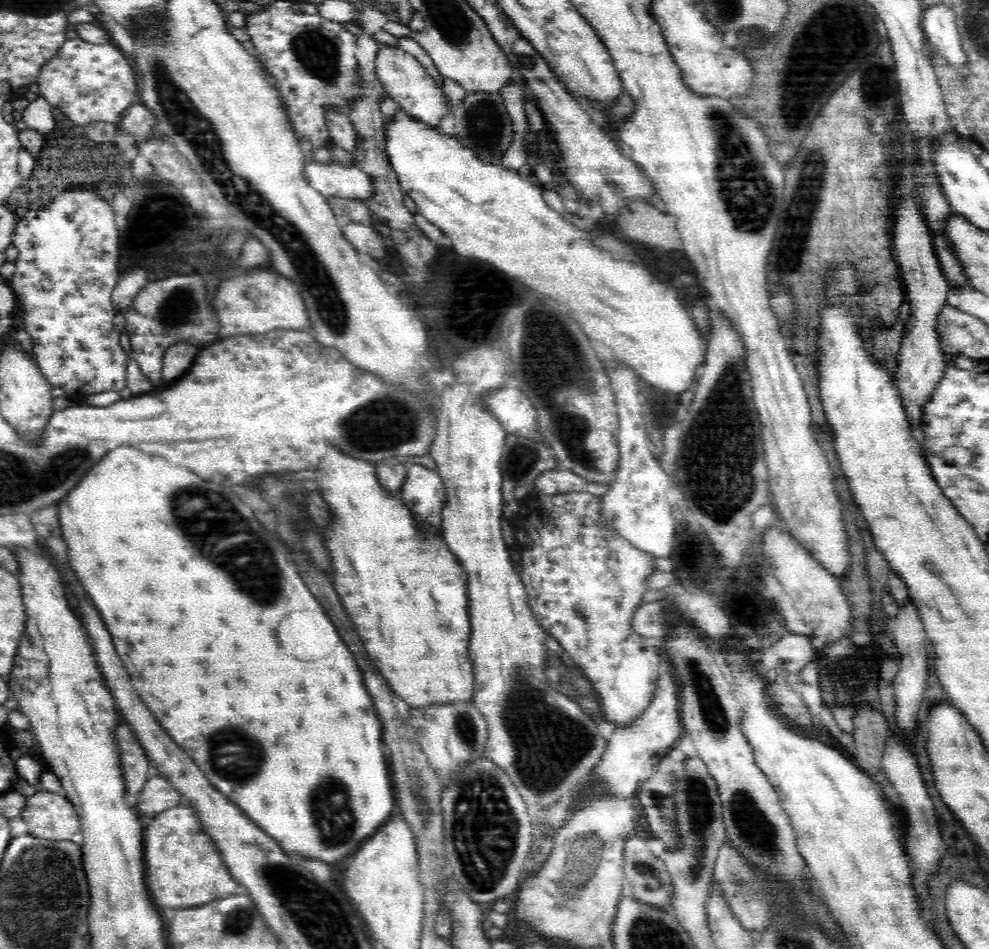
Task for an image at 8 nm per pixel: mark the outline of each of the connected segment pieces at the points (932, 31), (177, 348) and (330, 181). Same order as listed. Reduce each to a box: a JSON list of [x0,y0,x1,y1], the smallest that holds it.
[[921,2,966,75],[160,340,200,388],[304,160,373,202]]

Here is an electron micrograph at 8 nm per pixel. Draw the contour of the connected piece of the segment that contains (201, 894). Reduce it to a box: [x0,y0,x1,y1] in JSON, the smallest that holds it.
[145,806,248,908]

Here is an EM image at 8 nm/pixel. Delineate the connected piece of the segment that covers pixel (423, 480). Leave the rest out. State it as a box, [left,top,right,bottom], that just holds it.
[399,464,446,526]

